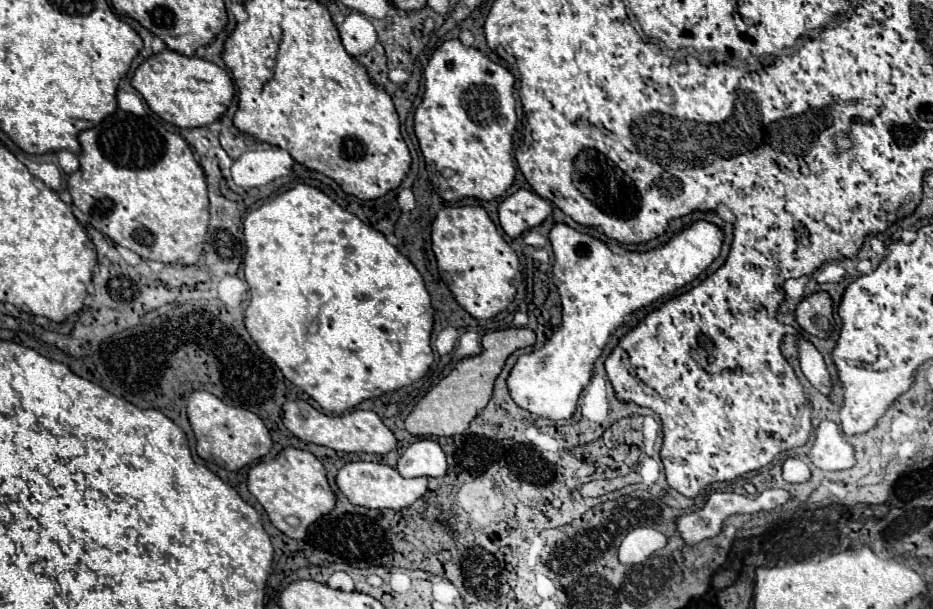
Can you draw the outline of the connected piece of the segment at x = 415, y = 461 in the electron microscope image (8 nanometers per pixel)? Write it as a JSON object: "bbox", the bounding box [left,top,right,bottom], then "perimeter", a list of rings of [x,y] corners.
{"bbox":[396,438,448,478],"perimeter":[[[424,438],[414,442],[398,460],[396,470],[404,478],[438,478],[448,470],[446,454],[436,440]]]}

